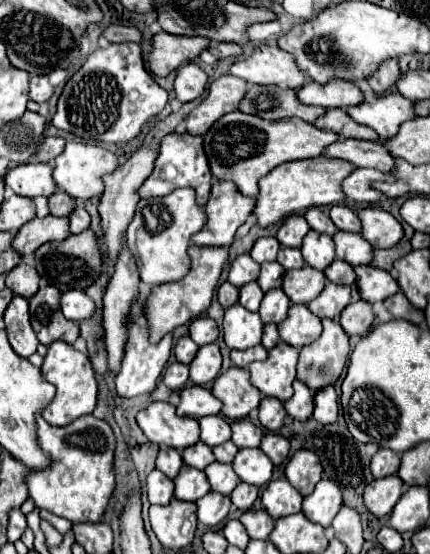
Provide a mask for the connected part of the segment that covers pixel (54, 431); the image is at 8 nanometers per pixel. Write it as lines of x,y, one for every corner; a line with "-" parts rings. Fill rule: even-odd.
37,415
39,425
39,443
45,453
51,455
51,465
43,471
31,471
27,477
29,497
33,497
39,509
47,509
59,517
69,519
71,523
99,523
109,497
115,489
115,469
113,469
113,455
115,455
115,435
107,421
97,419
95,415
83,415
75,419
75,423
67,427
53,427
45,423
43,417

